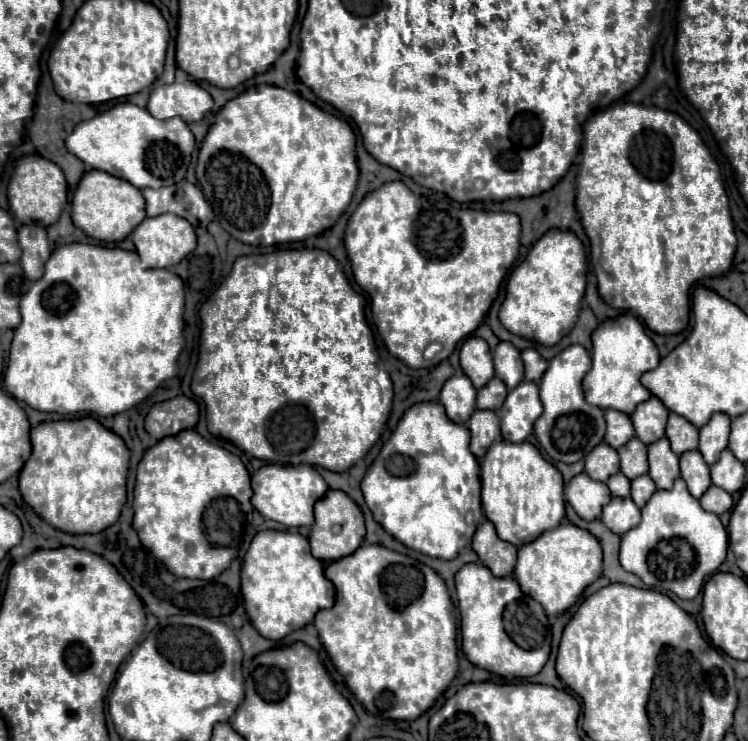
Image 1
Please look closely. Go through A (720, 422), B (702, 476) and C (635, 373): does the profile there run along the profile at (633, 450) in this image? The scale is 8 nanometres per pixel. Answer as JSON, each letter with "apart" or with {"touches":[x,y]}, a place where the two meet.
{"A":"apart","B":"apart","C":"apart"}

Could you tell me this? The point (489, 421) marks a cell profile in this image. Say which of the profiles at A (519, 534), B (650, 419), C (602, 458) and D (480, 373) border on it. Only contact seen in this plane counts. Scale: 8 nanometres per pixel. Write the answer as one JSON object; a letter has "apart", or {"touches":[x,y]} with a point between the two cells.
{"A":{"touches":[489,448]},"B":"apart","C":"apart","D":"apart"}

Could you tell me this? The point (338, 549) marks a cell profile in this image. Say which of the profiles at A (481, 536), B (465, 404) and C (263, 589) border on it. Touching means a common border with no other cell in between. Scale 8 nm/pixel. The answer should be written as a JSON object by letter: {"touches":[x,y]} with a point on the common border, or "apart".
{"A":"apart","B":"apart","C":{"touches":[312,553]}}

